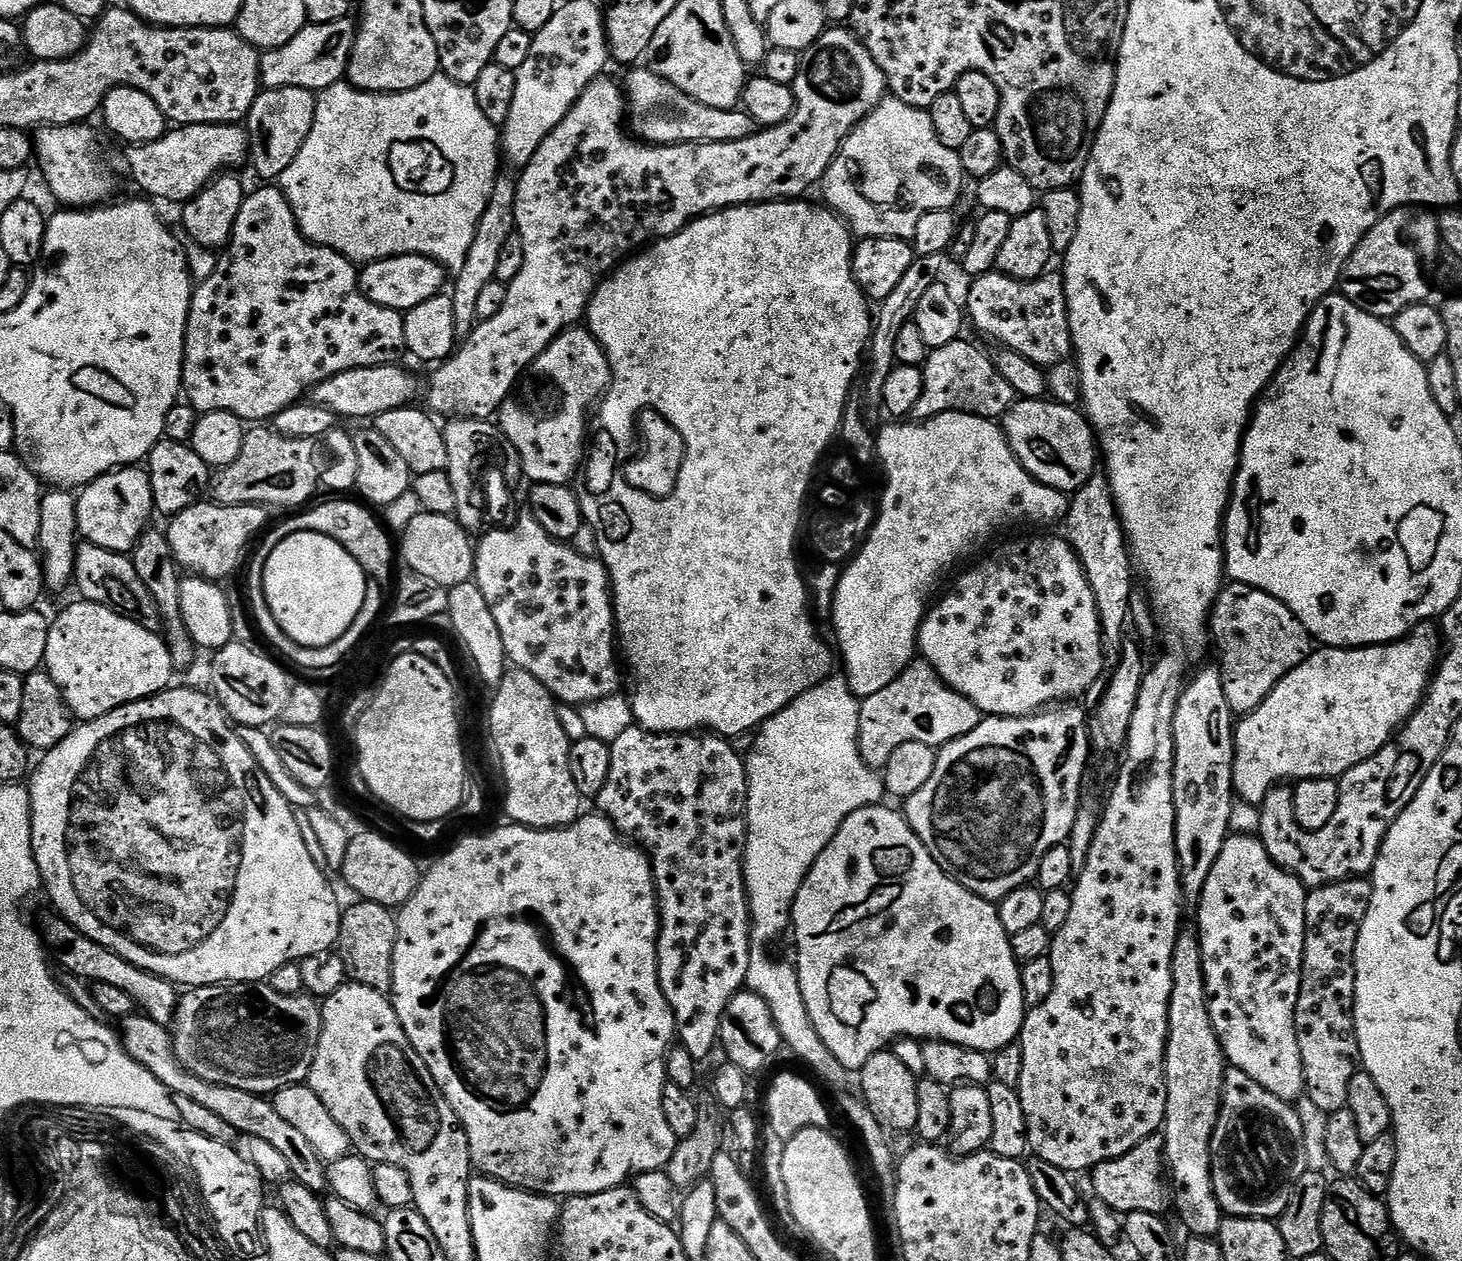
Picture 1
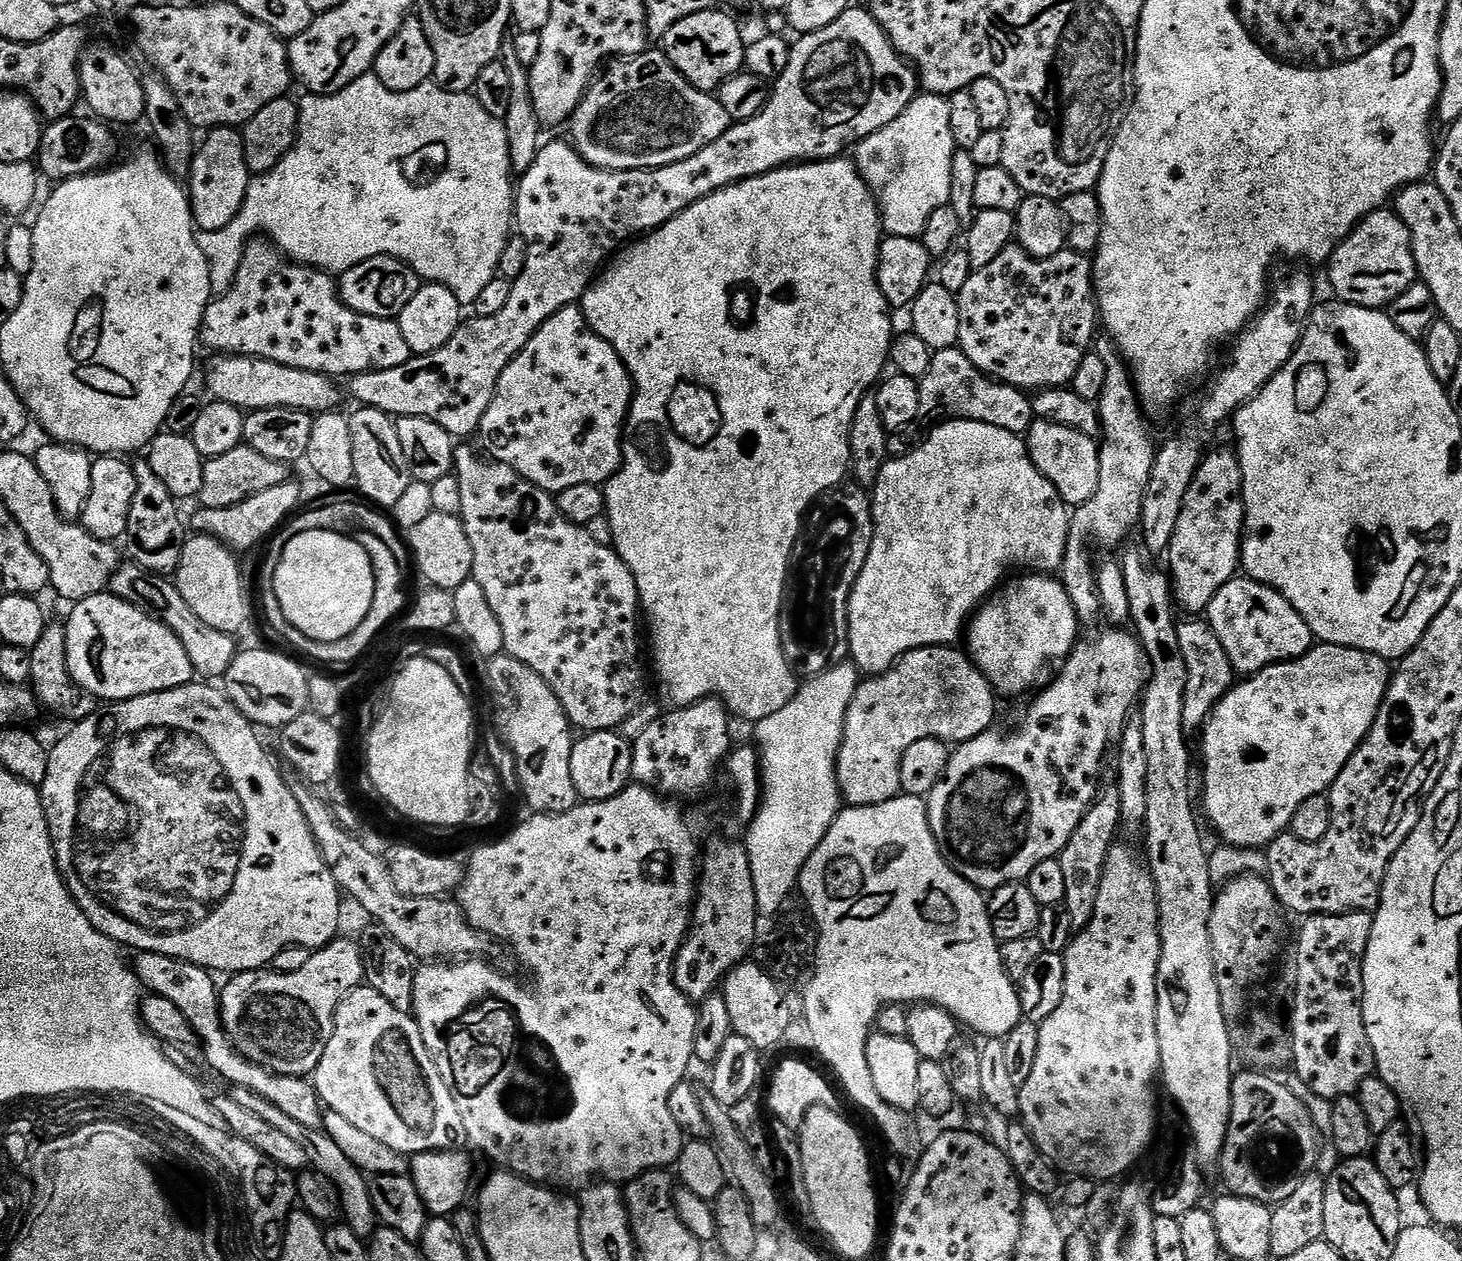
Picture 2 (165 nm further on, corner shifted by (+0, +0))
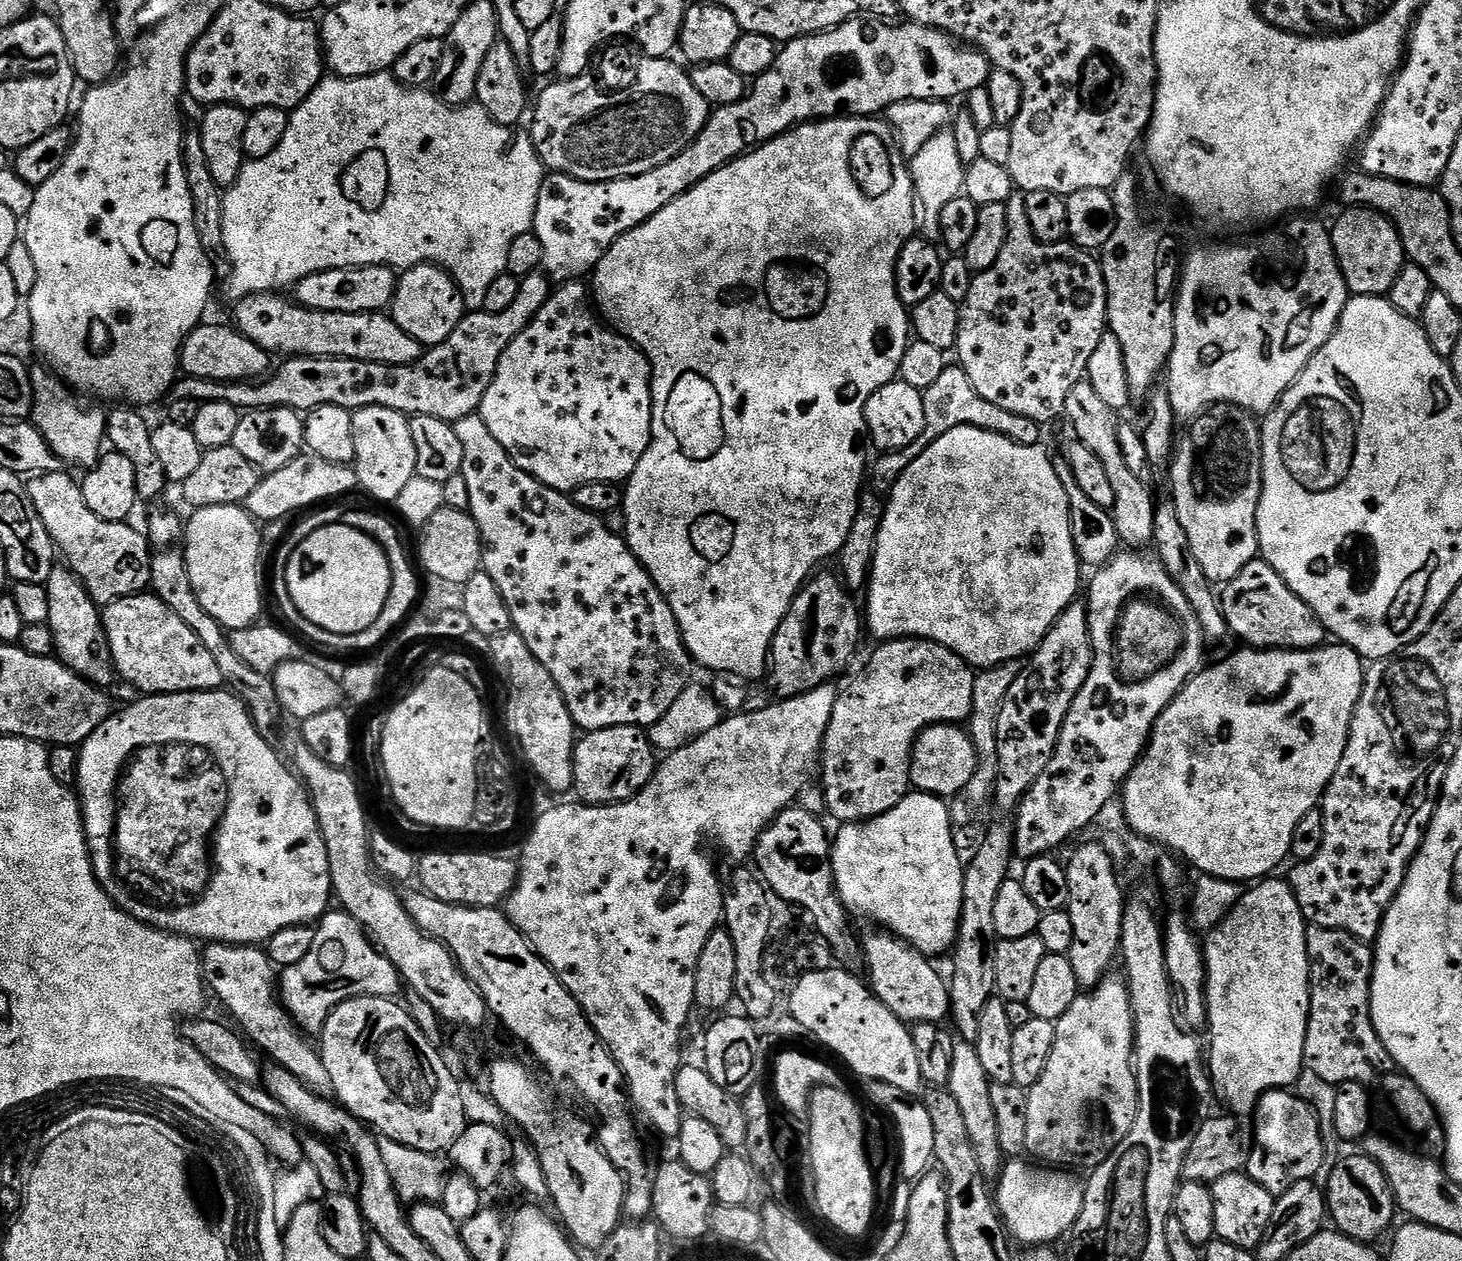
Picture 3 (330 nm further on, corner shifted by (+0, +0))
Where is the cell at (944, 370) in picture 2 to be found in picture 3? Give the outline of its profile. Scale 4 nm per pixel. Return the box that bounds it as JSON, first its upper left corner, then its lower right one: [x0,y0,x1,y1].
[870,366,1041,494]

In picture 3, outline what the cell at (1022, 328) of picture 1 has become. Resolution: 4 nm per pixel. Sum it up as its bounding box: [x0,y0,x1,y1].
[954,194,1108,422]

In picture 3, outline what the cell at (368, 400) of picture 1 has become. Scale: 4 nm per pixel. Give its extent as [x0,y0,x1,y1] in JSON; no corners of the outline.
[180,323,273,384]

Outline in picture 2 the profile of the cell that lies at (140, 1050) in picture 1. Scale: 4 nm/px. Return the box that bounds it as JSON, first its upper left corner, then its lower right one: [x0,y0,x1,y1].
[230,1087,378,1238]

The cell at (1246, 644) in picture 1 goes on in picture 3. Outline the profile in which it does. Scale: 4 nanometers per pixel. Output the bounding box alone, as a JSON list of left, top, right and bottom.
[1222,558,1326,652]

